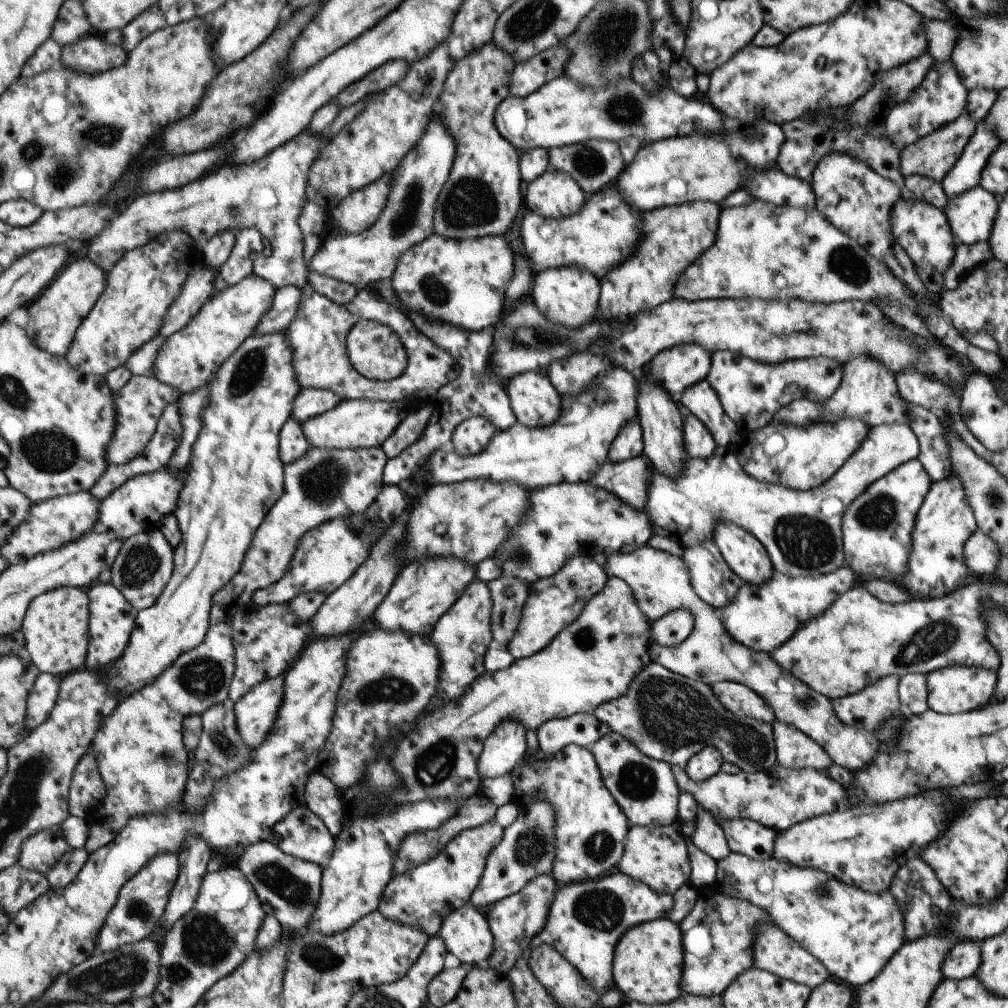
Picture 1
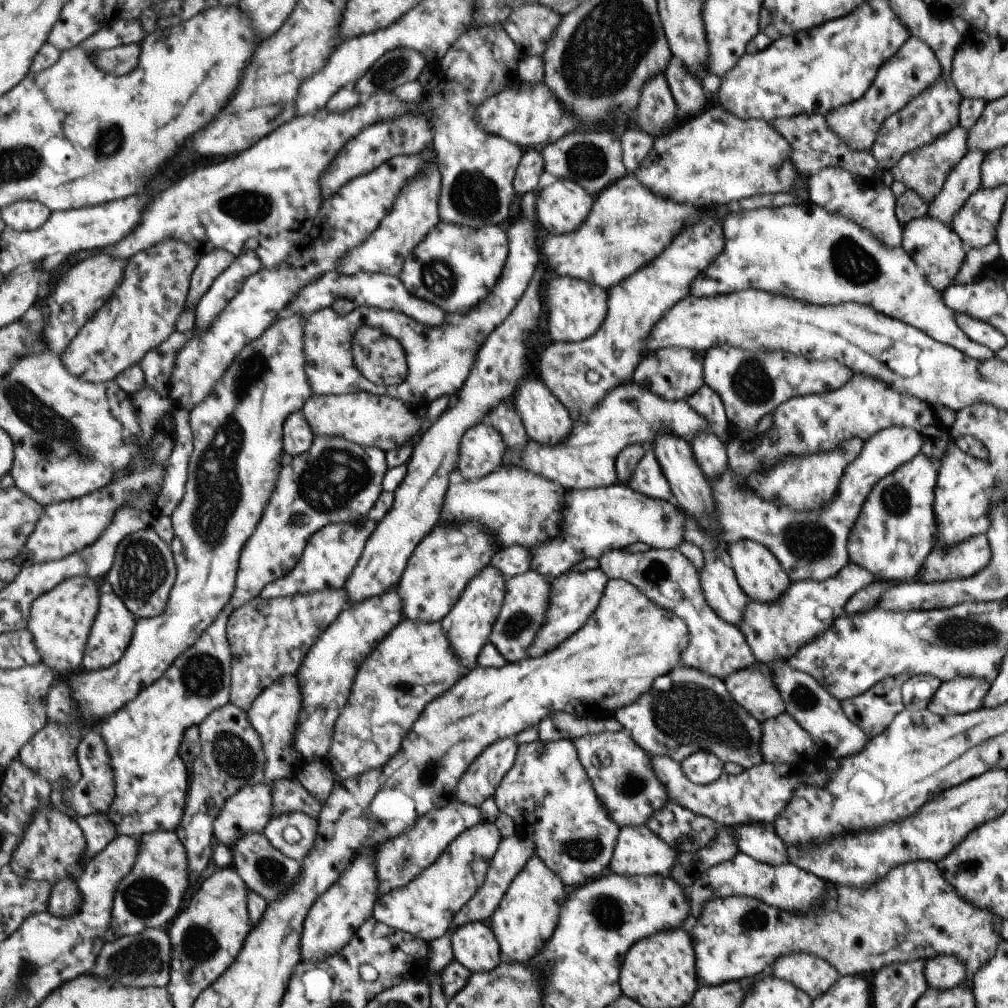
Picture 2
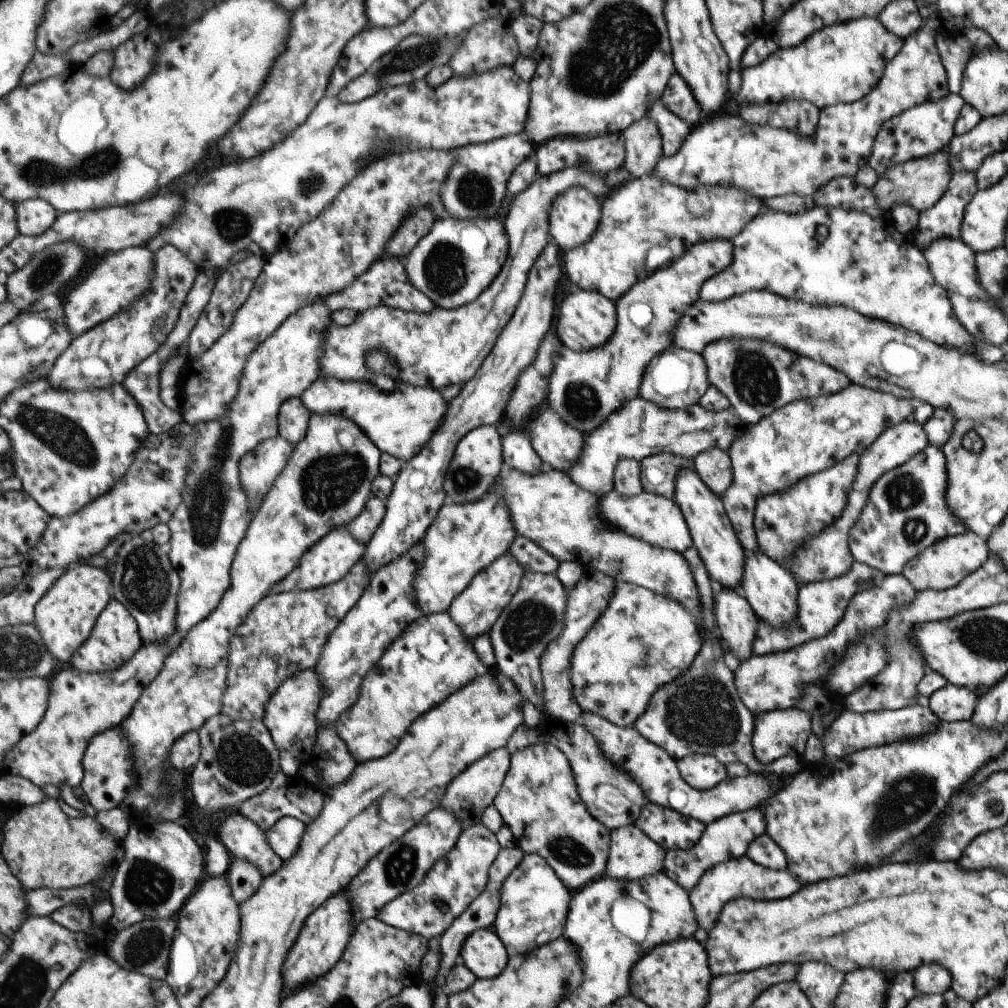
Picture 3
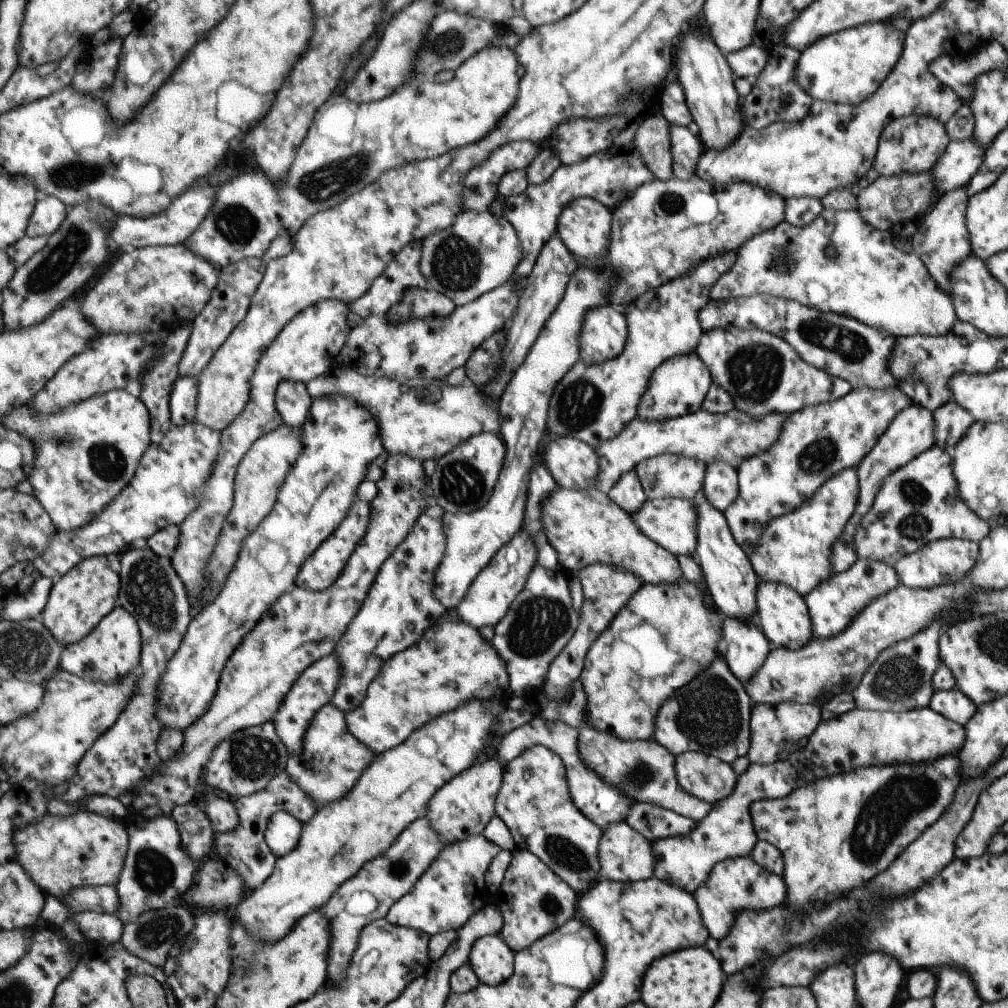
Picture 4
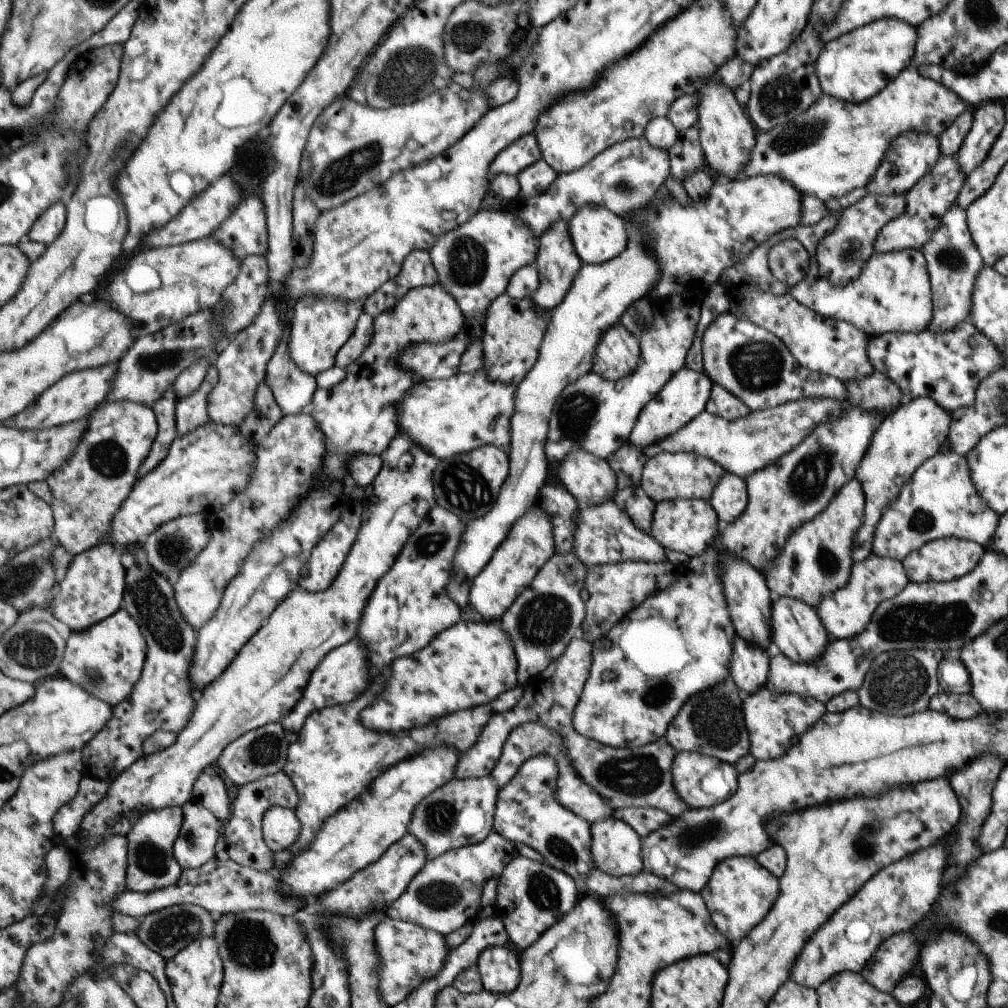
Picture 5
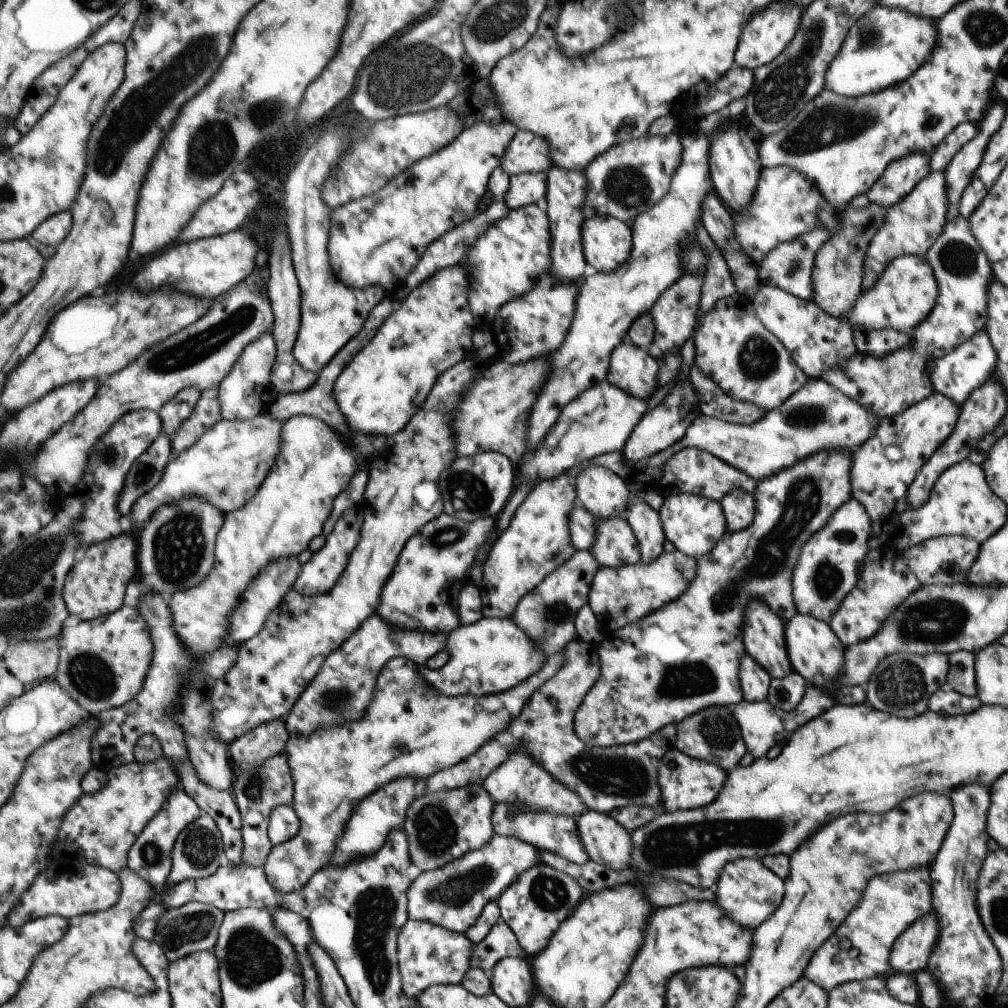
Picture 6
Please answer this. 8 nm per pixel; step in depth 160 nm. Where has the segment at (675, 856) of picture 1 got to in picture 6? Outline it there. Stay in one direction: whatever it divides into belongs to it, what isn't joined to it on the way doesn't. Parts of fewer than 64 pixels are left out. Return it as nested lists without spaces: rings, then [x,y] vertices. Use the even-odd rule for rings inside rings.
[[[587,809],[587,812],[576,816],[576,820],[591,859],[613,870],[629,868],[633,854],[633,835],[618,821],[595,809]]]

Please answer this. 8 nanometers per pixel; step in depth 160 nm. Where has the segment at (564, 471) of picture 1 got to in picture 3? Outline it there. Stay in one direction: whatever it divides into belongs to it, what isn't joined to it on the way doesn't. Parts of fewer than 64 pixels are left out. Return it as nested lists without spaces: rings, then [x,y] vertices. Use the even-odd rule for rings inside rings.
[[[637,396],[612,413],[590,435],[585,436],[586,446],[582,458],[567,474],[579,486],[602,496],[613,490],[613,474],[619,459],[640,461],[646,456],[659,453],[694,459],[700,452],[710,448],[727,452],[731,443],[750,428],[750,425],[743,424],[735,416],[730,406],[719,412],[705,410],[698,404],[671,410],[659,408]]]

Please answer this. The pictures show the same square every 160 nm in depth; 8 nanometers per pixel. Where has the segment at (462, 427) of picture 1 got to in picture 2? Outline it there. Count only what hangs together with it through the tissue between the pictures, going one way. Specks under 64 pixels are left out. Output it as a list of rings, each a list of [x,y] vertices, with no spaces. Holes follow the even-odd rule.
[[[479,423],[462,438],[458,480],[473,482],[497,472],[504,465],[508,446],[493,425]]]

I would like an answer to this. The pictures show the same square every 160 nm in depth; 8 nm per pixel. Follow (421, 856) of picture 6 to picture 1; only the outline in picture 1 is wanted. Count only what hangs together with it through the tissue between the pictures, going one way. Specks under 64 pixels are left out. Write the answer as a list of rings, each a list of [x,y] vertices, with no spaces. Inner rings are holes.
[[[517,721],[503,723],[486,740],[478,762],[481,778],[491,780],[510,775],[527,752],[526,728]]]

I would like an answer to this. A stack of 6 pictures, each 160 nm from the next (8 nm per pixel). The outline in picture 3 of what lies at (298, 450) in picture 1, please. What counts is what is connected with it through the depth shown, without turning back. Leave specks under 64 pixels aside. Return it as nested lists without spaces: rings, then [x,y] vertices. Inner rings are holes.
[[[302,397],[286,400],[279,413],[280,435],[294,445],[301,442],[306,437],[312,415]]]

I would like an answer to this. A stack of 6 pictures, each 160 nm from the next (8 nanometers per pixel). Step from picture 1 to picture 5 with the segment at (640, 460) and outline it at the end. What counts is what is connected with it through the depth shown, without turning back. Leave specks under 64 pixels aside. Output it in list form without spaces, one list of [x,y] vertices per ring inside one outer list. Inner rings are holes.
[[[666,453],[655,455],[646,460],[642,468],[640,486],[656,504],[669,499],[705,499],[711,496],[713,487],[725,471],[719,464],[693,453]]]

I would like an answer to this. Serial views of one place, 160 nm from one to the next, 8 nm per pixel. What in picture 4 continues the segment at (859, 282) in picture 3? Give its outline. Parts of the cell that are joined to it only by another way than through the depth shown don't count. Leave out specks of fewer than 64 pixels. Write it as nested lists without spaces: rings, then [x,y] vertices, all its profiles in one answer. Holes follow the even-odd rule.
[[[823,209],[817,218],[804,227],[791,226],[783,220],[777,226],[746,240],[735,253],[735,262],[711,285],[709,296],[713,301],[756,294],[796,300],[819,312],[848,316],[890,337],[944,335],[957,320],[951,296],[939,290],[933,282],[910,240],[893,235],[889,227],[883,231],[869,227],[856,210]],[[825,247],[831,247],[836,254],[828,257]]]

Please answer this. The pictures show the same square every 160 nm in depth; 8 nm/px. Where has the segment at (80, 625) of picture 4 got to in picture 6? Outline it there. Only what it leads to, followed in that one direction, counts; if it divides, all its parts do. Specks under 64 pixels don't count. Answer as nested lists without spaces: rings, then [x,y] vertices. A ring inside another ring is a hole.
[[[120,534],[87,547],[74,570],[70,572],[64,588],[71,614],[88,621],[117,612],[123,606],[129,582],[135,578],[135,556],[137,542],[127,534]]]

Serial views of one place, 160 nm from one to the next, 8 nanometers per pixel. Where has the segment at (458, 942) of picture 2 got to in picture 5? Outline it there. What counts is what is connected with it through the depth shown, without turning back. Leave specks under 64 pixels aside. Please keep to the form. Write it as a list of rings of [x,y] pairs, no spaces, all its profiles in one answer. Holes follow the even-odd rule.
[[[507,946],[491,947],[478,960],[485,991],[507,995],[522,982],[521,956]]]

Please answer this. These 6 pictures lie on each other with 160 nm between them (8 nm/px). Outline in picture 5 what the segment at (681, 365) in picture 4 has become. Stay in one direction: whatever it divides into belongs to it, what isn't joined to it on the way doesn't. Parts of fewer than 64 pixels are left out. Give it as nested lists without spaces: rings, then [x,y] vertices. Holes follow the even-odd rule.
[[[685,366],[680,368],[659,390],[659,396],[655,396],[651,404],[647,404],[647,412],[639,416],[639,424],[634,424],[630,432],[630,444],[634,447],[649,447],[693,420],[695,416],[704,411],[711,383],[704,373],[689,370]]]

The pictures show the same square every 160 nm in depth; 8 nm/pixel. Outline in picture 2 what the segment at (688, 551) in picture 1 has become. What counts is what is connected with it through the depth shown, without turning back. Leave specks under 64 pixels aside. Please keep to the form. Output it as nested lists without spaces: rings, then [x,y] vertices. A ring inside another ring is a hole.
[[[705,555],[698,581],[709,608],[727,624],[737,627],[743,609],[750,601],[739,588],[731,568],[727,568],[719,557]]]

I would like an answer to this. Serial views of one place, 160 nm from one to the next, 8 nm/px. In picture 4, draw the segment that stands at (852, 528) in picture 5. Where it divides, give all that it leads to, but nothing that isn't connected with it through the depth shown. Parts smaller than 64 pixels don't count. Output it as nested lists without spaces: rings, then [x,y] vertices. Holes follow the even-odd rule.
[[[854,468],[834,474],[793,512],[775,517],[762,530],[758,545],[748,556],[759,579],[791,587],[804,597],[813,587],[833,576],[832,545],[842,535],[858,499],[858,476]]]

